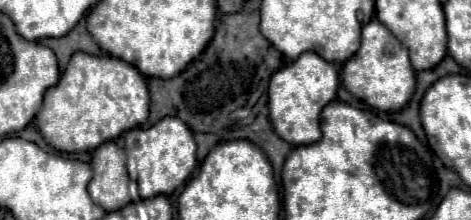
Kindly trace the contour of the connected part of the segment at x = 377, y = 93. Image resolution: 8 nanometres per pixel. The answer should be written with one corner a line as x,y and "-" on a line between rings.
372,20
362,28
360,50
344,64
342,84
350,94
354,94
358,100
364,100
368,106
380,112
398,112
410,102
414,94
416,72
410,66
404,44
392,36
382,22

